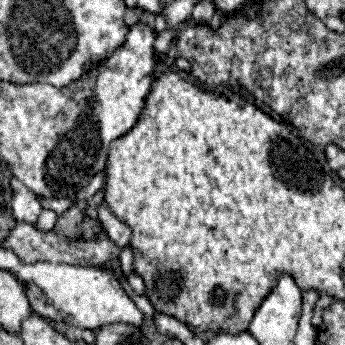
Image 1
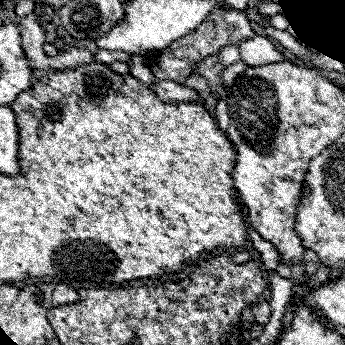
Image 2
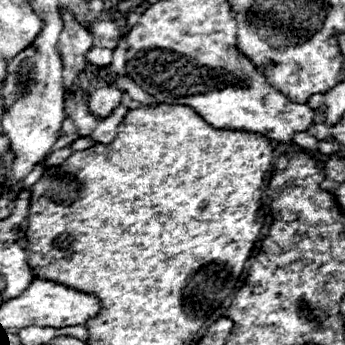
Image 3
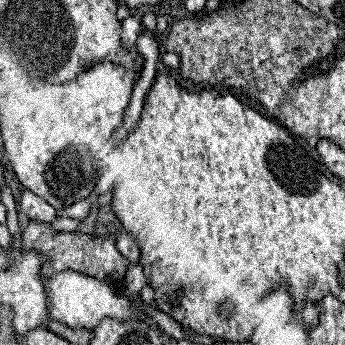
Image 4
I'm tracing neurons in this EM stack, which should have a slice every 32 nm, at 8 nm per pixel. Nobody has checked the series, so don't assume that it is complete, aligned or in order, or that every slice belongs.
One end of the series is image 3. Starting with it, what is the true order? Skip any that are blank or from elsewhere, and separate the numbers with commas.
3, 1, 2, 4

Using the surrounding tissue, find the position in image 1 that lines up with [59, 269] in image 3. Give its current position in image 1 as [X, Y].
[244, 303]

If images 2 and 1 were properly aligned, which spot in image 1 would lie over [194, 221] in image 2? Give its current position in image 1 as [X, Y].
[190, 123]

